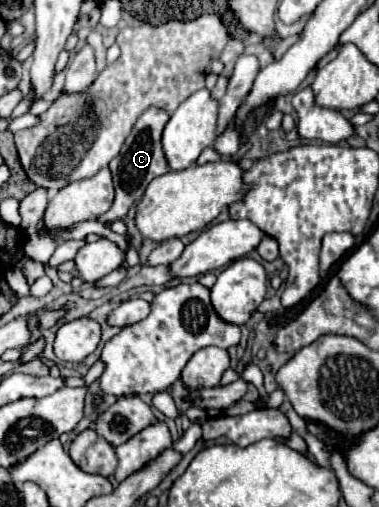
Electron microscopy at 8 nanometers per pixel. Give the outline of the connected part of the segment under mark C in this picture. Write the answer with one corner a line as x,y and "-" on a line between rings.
150,107
148,111
144,111
136,125
132,127
132,133
128,135
126,143
122,145
120,153
110,161
110,171
112,171
112,177
114,177
114,185
116,185
116,199
114,199
114,205
110,207
110,211
106,211
102,217
98,217
98,221
116,221
116,219
124,219
128,209
132,205
138,203
138,199
142,199
148,183
164,173
170,171
168,163
166,163
166,155
162,151
162,129
166,127
170,115
162,109
156,109
156,107

